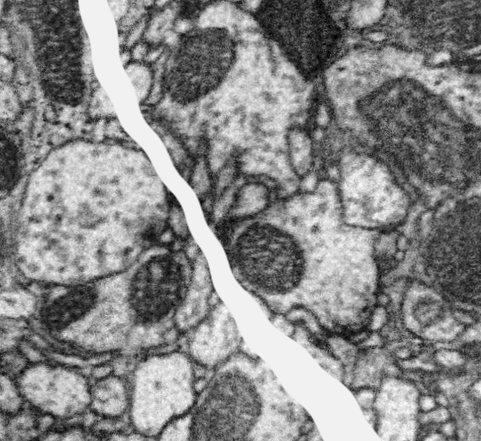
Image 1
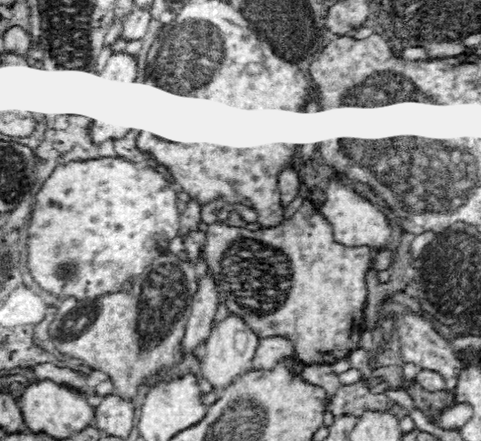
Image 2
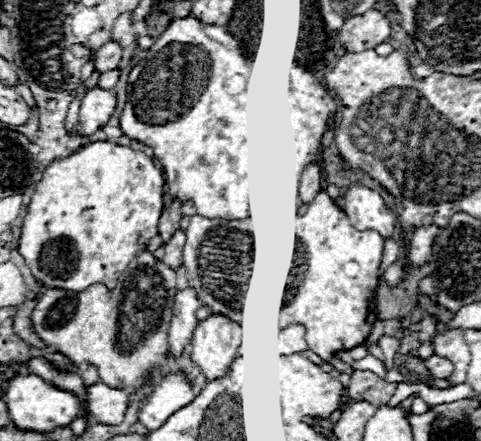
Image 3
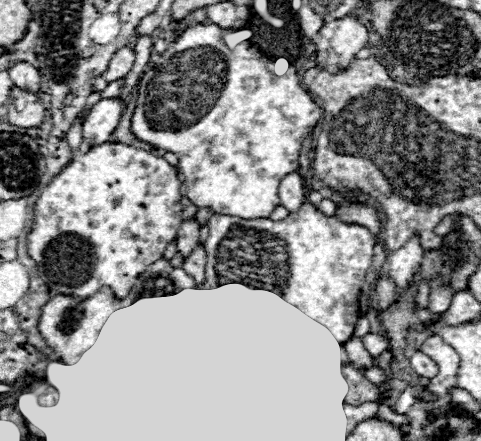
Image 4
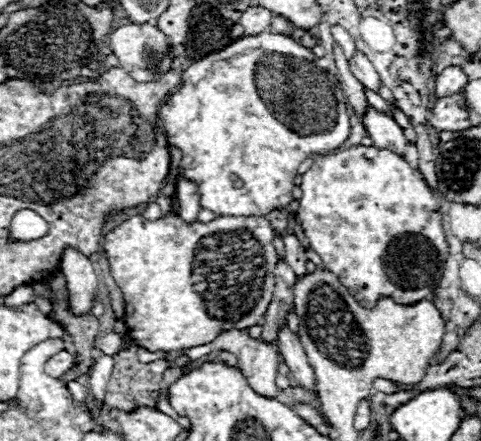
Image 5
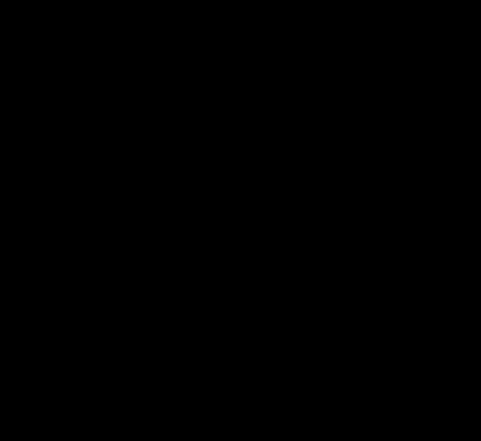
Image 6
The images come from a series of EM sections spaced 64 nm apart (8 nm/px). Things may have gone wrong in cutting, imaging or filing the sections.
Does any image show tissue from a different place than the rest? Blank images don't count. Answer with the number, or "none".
none

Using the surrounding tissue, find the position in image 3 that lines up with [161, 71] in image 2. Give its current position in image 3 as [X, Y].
[145, 93]

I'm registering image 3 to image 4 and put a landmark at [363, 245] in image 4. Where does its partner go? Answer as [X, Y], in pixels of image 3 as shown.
[374, 245]

